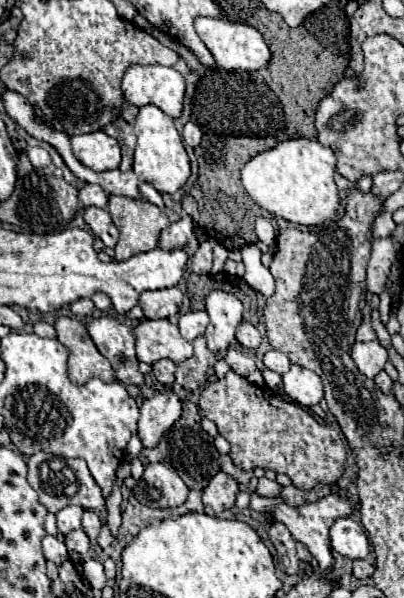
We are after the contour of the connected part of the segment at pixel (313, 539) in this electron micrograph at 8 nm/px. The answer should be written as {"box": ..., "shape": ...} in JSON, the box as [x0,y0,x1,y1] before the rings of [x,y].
{"box":[250,492,354,574],"shape":[[[332,492],[332,494],[320,498],[320,500],[312,502],[312,504],[304,504],[304,506],[300,506],[300,508],[292,508],[292,506],[284,504],[282,500],[276,500],[276,502],[272,504],[272,498],[260,498],[260,496],[252,494],[250,508],[256,510],[256,512],[260,512],[260,514],[266,514],[266,512],[268,512],[268,514],[272,514],[276,520],[280,520],[280,522],[290,530],[290,534],[292,534],[292,538],[294,538],[296,542],[302,542],[302,544],[308,546],[308,550],[310,550],[312,556],[316,558],[320,570],[322,570],[324,574],[328,574],[328,572],[332,570],[332,564],[334,564],[334,556],[332,556],[332,548],[330,548],[330,534],[328,534],[328,532],[330,532],[330,526],[334,524],[334,520],[338,520],[338,518],[342,518],[342,516],[350,516],[350,514],[354,512],[354,502]]]}

